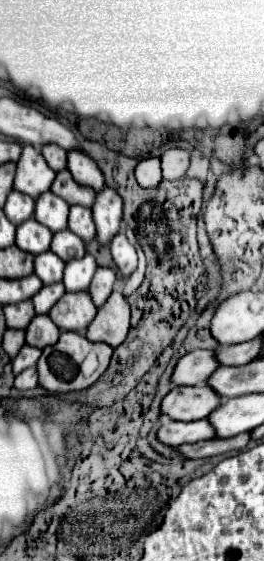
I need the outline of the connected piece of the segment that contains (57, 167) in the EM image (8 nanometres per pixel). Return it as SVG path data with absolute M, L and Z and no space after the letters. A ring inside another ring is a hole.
M43 145L41 155L53 171L61 171L67 167L67 151L59 145Z

